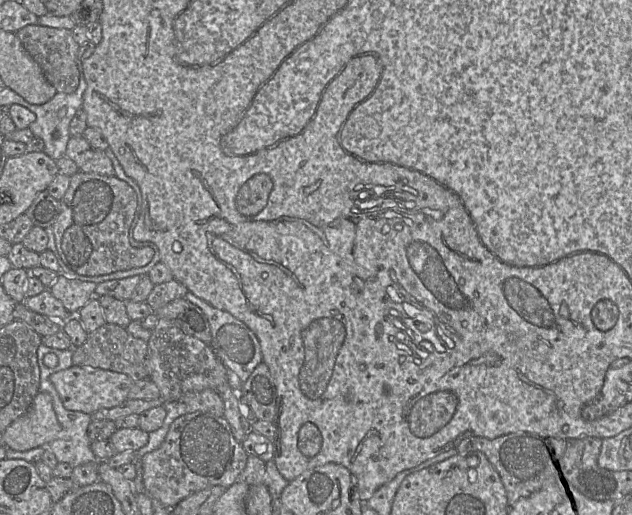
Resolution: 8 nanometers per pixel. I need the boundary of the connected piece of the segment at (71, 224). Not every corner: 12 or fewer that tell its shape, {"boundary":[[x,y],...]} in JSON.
{"boundary":[[78,171],[52,226],[65,266],[100,276],[147,265],[129,230],[134,189]]}

